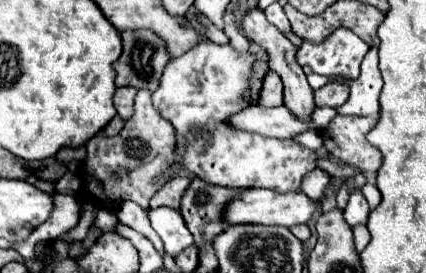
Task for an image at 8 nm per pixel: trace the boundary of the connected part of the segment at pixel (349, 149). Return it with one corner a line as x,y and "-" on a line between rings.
335,116
329,128
321,132
325,148
343,164
377,172
383,162
381,152
365,138
375,124
377,120
371,116

